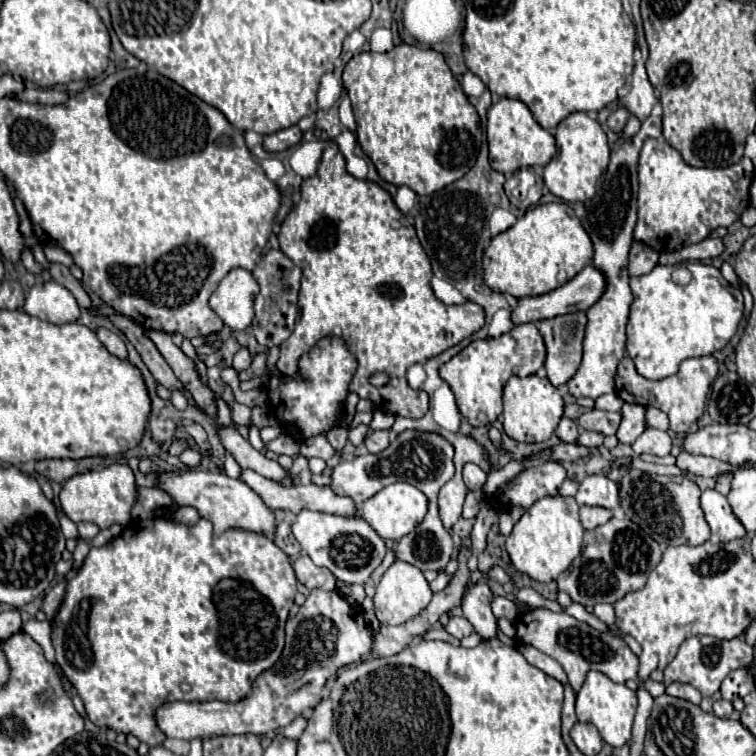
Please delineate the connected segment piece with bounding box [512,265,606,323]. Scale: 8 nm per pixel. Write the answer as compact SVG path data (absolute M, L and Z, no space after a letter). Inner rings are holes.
M586 265L574 279L570 279L562 287L536 297L522 297L518 301L518 307L514 309L512 319L514 323L530 323L530 321L542 321L542 319L550 319L550 317L558 317L558 315L566 315L574 311L586 311L602 297L604 289L606 289L604 275L594 265Z

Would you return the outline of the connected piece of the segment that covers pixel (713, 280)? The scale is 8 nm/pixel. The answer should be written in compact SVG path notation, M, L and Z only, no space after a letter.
M690 263L690 271L692 271L692 281L688 283L688 285L676 285L672 279L670 279L670 273L674 273L674 269L676 267L680 267L680 265L686 265L683 264L677 264L674 266L664 266L664 265L656 265L650 273L646 273L646 275L638 275L638 277L630 277L630 289L632 289L632 295L634 295L634 301L632 301L632 305L630 305L630 321L628 321L628 329L626 329L626 335L628 335L628 339L626 339L626 351L628 351L628 355L630 355L630 359L634 361L634 365L636 365L636 371L642 375L642 377L646 377L646 379L666 379L666 377L670 377L670 375L674 375L676 371L678 371L678 367L680 367L680 363L684 361L684 359L692 359L692 357L702 357L702 355L712 355L712 353L716 353L716 351L720 351L724 345L728 345L728 341L732 339L732 335L736 333L736 329L738 329L738 325L740 325L740 321L742 321L742 313L744 313L744 301L742 301L742 293L740 293L740 289L738 287L732 287L724 277L722 277L722 273L720 273L720 269L716 269L714 265L706 265L706 263Z

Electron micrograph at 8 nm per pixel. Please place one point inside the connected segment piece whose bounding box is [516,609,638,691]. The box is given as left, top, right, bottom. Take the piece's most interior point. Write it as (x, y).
(577, 647)

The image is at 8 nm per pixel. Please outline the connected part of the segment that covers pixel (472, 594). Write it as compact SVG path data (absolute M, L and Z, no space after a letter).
M478 583L474 585L464 601L462 601L462 611L464 617L474 625L476 633L482 639L492 639L496 637L497 619L492 615L490 609L490 601L492 601L492 591L488 585Z

